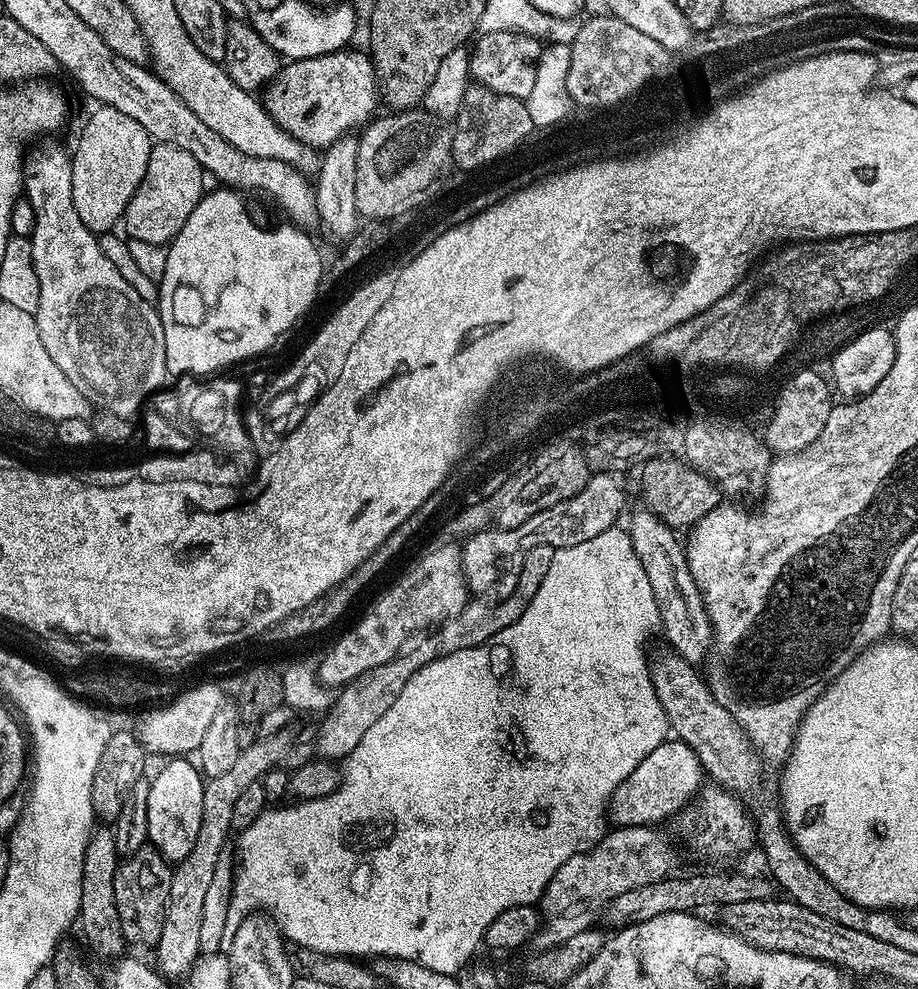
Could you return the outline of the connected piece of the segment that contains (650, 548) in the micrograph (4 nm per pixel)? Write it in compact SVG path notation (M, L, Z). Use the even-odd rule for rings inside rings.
M659 519L648 520L640 524L632 536L632 545L650 578L650 590L654 590L654 598L660 611L660 628L662 636L668 639L670 647L676 651L681 661L688 657L688 624L696 620L696 628L700 632L708 632L708 620L704 620L704 608L700 608L704 595L692 577L690 557L677 533Z

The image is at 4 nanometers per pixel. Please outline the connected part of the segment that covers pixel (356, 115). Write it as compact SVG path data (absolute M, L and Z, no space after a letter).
M341 50L339 52L331 52L330 54L322 54L318 58L306 58L305 60L294 60L283 65L280 75L269 85L266 95L266 107L270 115L285 128L288 133L298 138L303 144L307 144L313 150L324 150L330 144L335 144L338 140L343 140L349 135L351 128L360 130L365 127L373 119L372 111L376 108L376 98L378 102L378 79L375 65L372 64L372 57L367 51L348 52L352 50Z

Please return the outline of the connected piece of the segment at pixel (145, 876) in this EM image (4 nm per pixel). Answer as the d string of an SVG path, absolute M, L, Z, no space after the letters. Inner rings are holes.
M141 850L135 856L127 857L119 865L114 874L114 902L117 904L125 945L155 949L158 938L162 938L164 907L168 901L171 881L172 872L169 865L154 850Z

